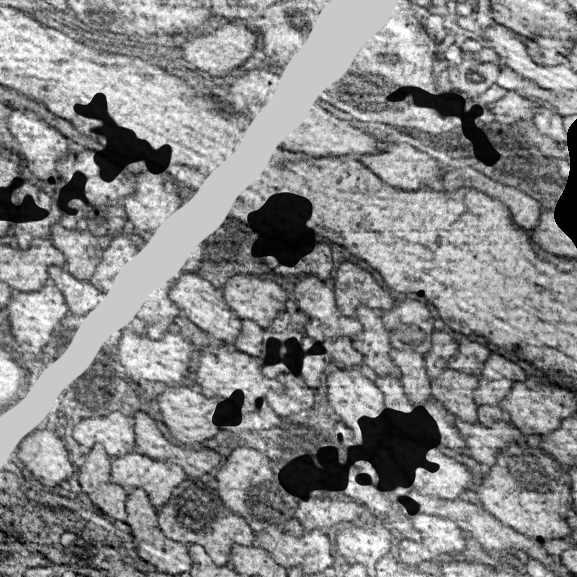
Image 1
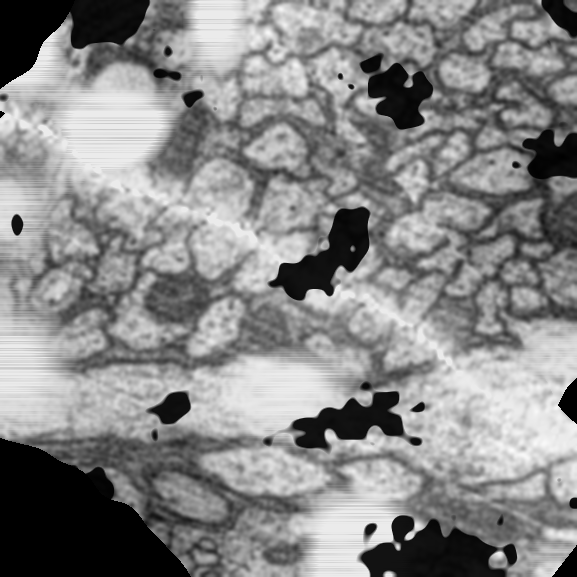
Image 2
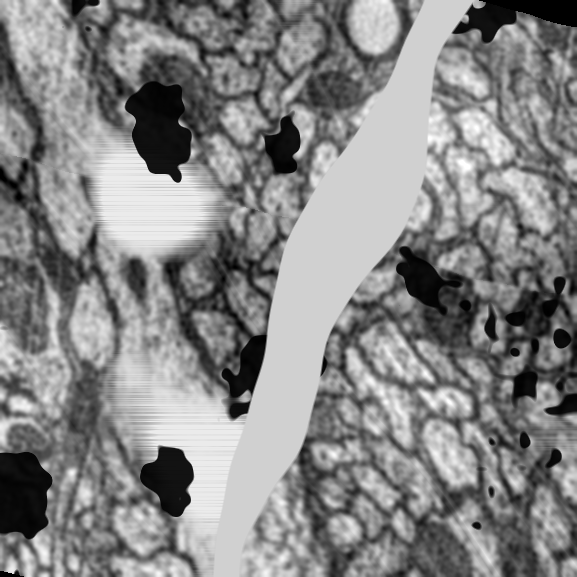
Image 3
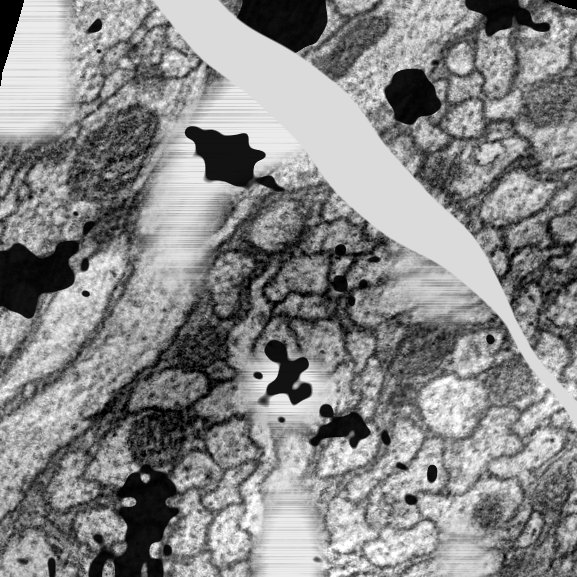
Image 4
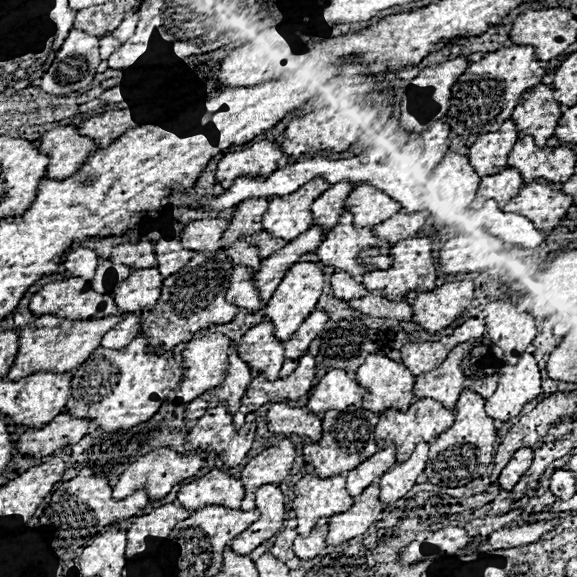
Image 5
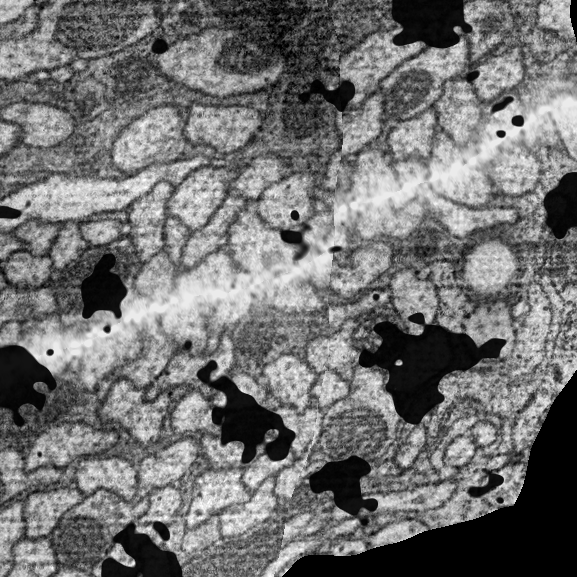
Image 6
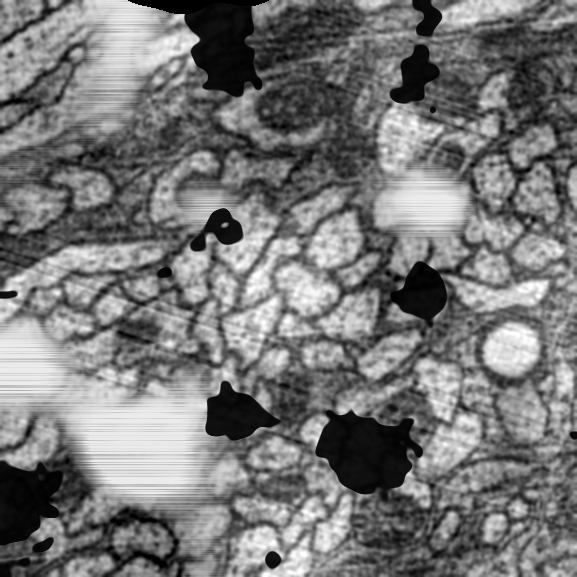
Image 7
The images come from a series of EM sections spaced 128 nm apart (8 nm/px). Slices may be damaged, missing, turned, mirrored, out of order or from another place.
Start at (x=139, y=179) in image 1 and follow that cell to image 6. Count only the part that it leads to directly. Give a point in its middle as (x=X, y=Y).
(x=359, y=72)

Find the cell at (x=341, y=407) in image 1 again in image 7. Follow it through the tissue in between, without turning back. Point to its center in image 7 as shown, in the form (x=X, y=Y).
(x=245, y=332)

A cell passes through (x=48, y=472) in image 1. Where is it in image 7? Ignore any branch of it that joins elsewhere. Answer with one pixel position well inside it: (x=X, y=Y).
(x=520, y=406)

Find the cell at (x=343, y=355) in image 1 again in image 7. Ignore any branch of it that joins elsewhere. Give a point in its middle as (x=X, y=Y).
(x=226, y=289)

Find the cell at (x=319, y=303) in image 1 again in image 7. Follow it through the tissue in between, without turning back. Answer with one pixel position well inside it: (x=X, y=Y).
(x=252, y=223)

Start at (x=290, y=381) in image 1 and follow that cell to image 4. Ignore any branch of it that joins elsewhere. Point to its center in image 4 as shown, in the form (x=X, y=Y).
(x=362, y=344)

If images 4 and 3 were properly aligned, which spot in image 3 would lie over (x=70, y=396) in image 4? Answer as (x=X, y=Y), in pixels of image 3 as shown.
(x=45, y=58)

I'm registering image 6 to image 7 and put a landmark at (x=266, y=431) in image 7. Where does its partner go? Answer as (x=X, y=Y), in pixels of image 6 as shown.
(x=237, y=370)

